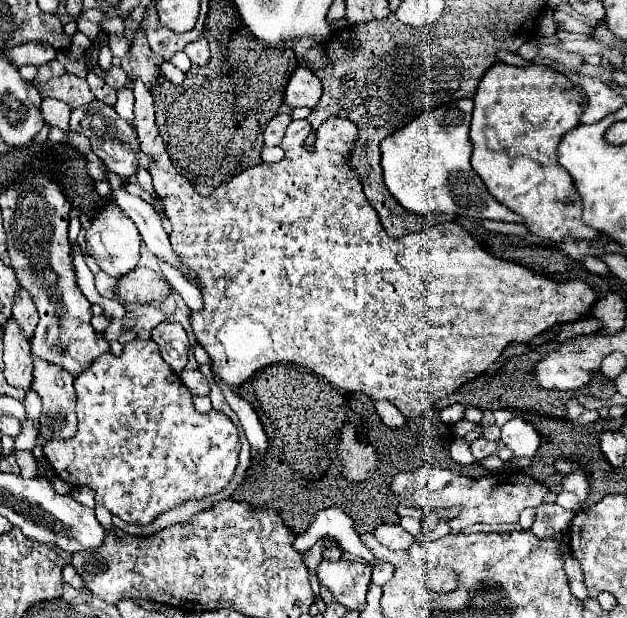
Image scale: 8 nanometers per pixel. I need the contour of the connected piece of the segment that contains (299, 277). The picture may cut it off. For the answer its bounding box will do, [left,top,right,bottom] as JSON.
[133,79,597,417]

